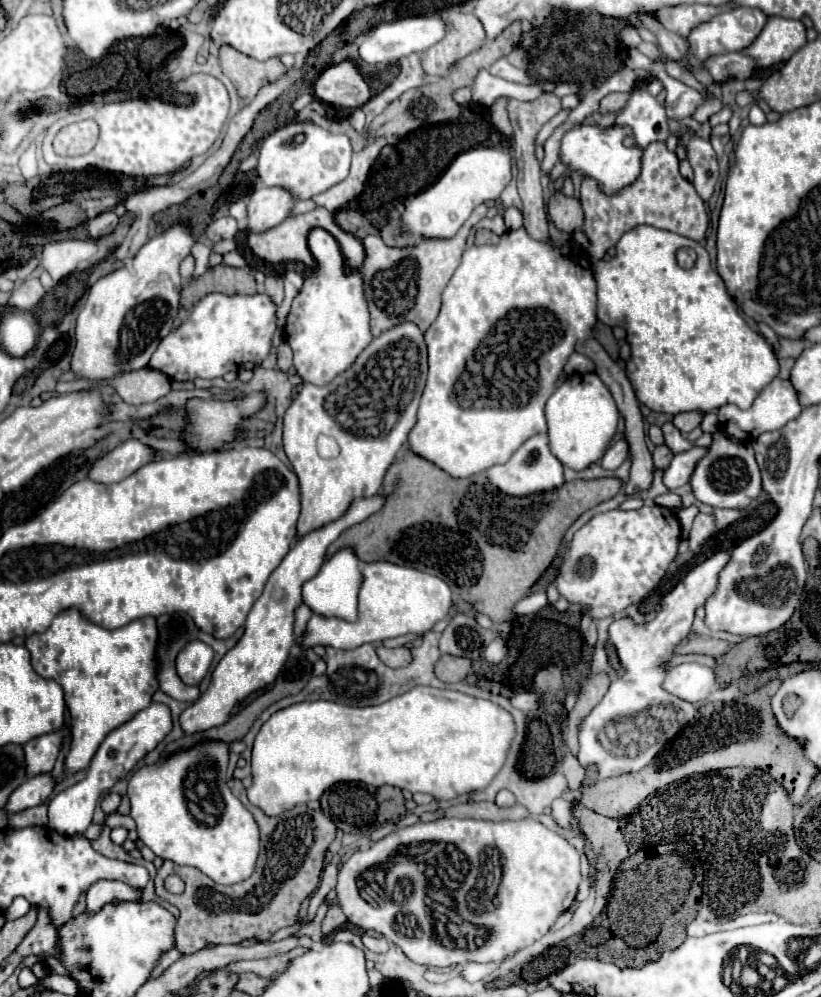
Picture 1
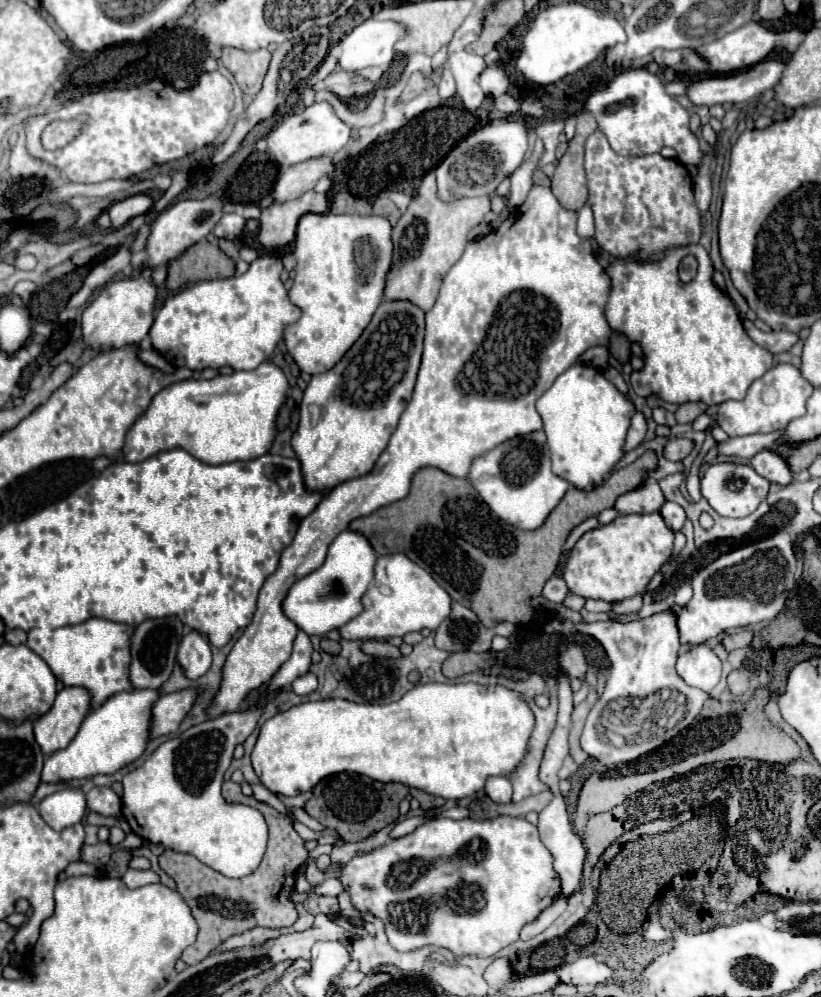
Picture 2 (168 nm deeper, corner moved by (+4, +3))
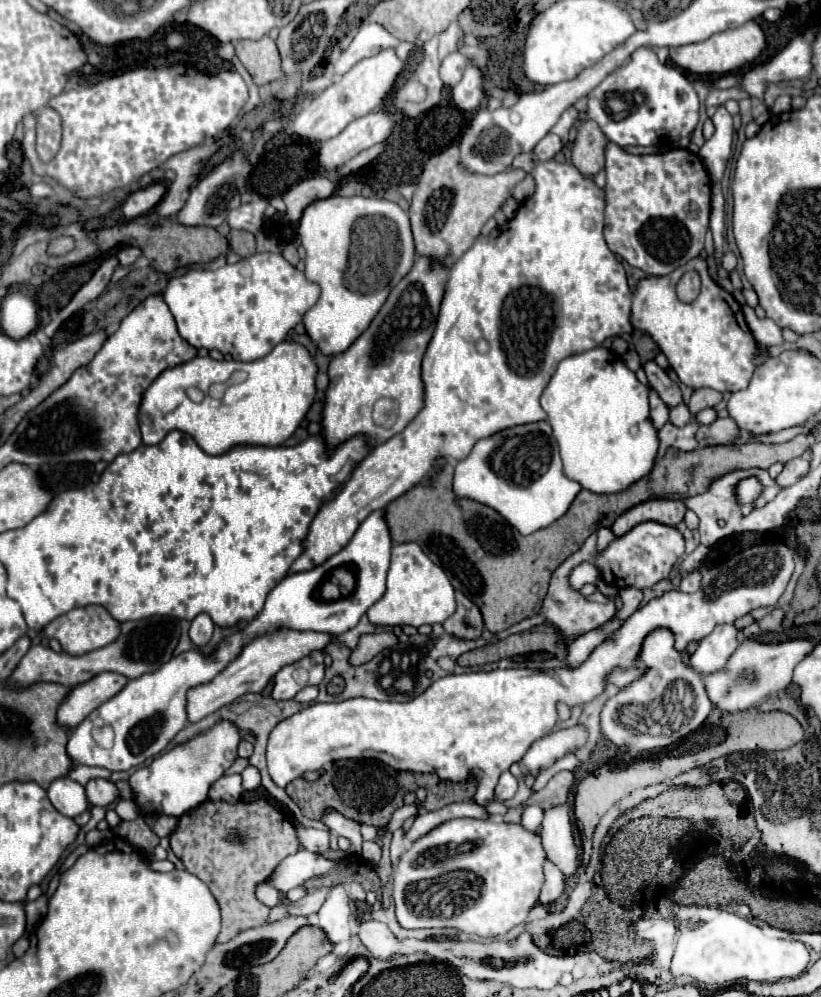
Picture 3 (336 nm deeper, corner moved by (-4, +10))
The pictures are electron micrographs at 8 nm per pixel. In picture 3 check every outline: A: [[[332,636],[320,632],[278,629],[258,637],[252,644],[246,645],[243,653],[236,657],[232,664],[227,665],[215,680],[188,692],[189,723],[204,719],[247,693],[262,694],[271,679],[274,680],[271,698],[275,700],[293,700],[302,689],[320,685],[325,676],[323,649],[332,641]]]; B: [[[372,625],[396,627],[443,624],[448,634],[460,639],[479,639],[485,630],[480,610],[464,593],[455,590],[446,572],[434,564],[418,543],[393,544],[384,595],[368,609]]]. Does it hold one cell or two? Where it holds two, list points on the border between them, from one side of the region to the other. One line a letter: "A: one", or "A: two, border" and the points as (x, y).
A: two, border (322, 652), (315, 650), (291, 664), (286, 664), (274, 678)
B: two, border (455, 590), (455, 609), (443, 623)

